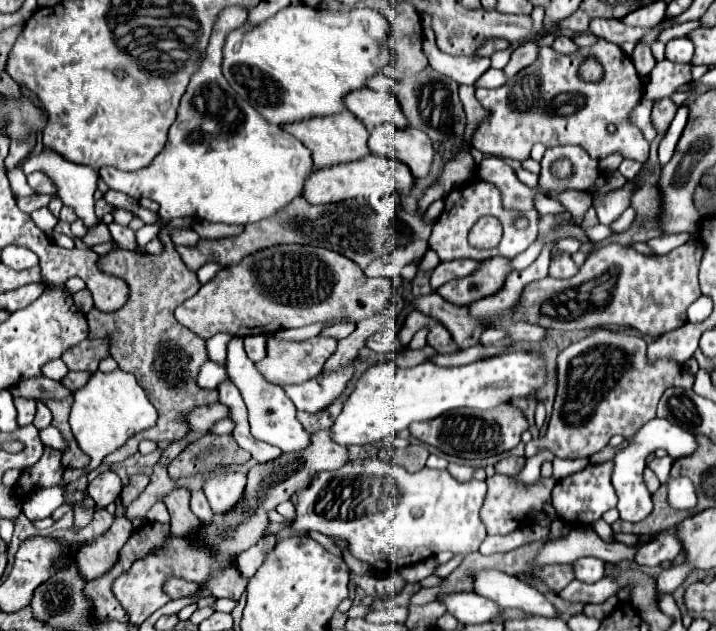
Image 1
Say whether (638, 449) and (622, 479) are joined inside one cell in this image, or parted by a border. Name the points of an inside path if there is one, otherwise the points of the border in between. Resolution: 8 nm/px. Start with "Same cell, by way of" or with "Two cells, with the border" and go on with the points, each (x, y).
Same cell, by way of (629, 464)

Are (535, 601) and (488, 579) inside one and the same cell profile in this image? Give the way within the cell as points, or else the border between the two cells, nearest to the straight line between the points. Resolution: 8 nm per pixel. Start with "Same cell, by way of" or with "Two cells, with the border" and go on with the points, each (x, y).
Same cell, by way of (511, 598)

